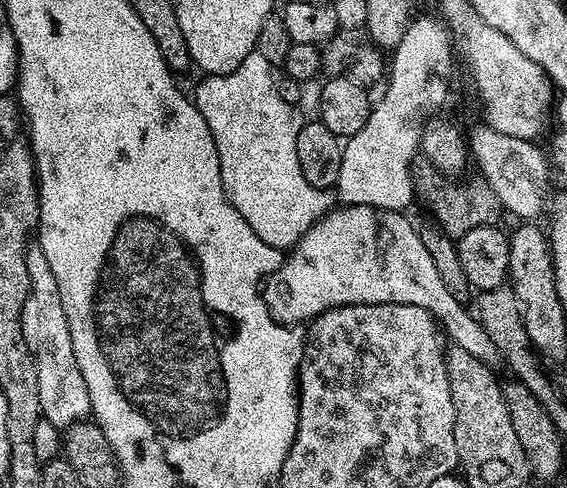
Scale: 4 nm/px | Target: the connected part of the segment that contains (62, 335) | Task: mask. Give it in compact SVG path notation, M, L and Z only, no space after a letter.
M36 244L26 247L26 263L28 264L28 280L30 291L28 300L24 300L22 313L22 331L24 340L36 360L36 381L40 388L40 408L45 421L53 426L65 428L91 417L88 388L84 384L84 376L80 376L80 364L76 364L76 356L72 352L72 332L68 332L68 316L64 316L64 304L60 300L60 287L56 284L56 276L52 276L52 268L48 260L44 260L44 252Z

